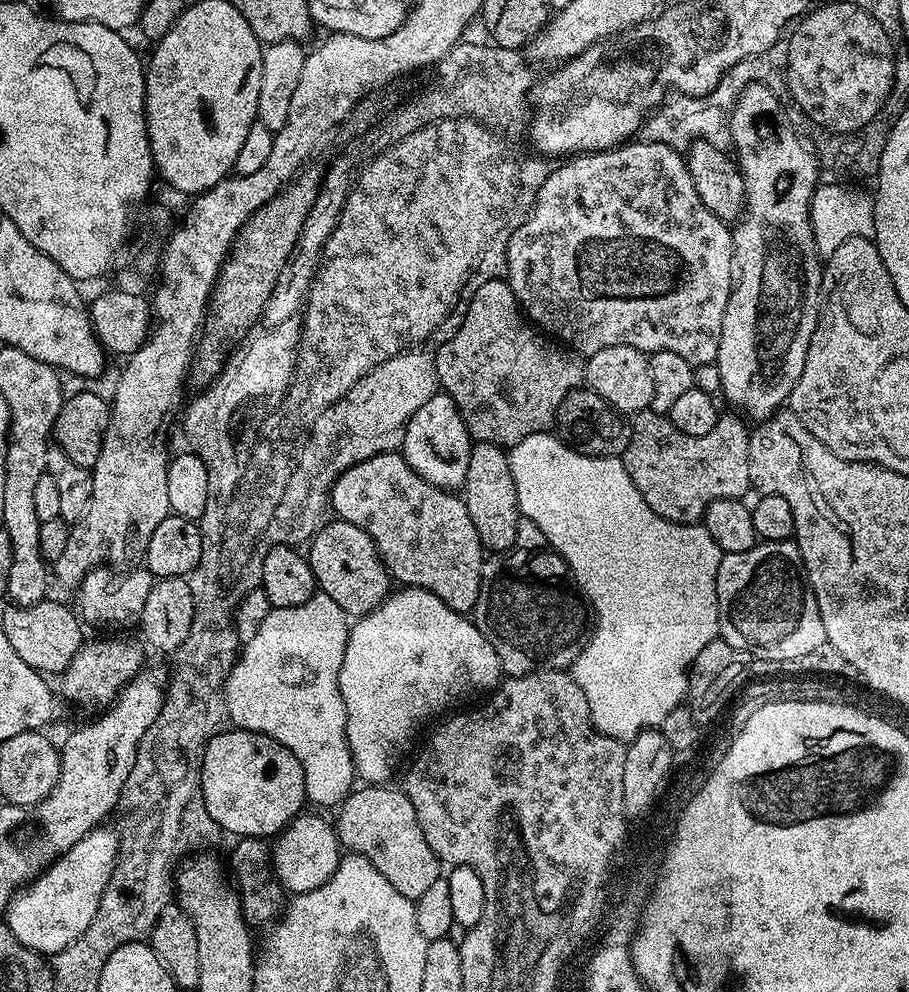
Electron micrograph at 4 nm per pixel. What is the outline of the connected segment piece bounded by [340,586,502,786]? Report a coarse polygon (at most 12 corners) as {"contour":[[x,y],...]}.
{"contour":[[421,588],[351,625],[344,733],[387,785],[423,720],[502,669],[467,615]]}

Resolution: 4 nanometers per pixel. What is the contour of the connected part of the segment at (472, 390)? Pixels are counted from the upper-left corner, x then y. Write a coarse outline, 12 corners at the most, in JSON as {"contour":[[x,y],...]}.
{"contour":[[478,286],[436,352],[473,441],[555,425],[584,364]]}

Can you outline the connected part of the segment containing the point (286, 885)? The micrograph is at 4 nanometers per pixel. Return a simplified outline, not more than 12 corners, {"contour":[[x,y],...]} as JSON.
{"contour":[[301,814],[270,844],[285,893],[320,888],[340,864],[331,819]]}

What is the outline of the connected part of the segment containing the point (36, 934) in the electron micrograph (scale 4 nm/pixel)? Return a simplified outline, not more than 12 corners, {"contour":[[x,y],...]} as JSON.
{"contour":[[93,828],[8,905],[22,946],[57,953],[90,926],[119,854]]}

